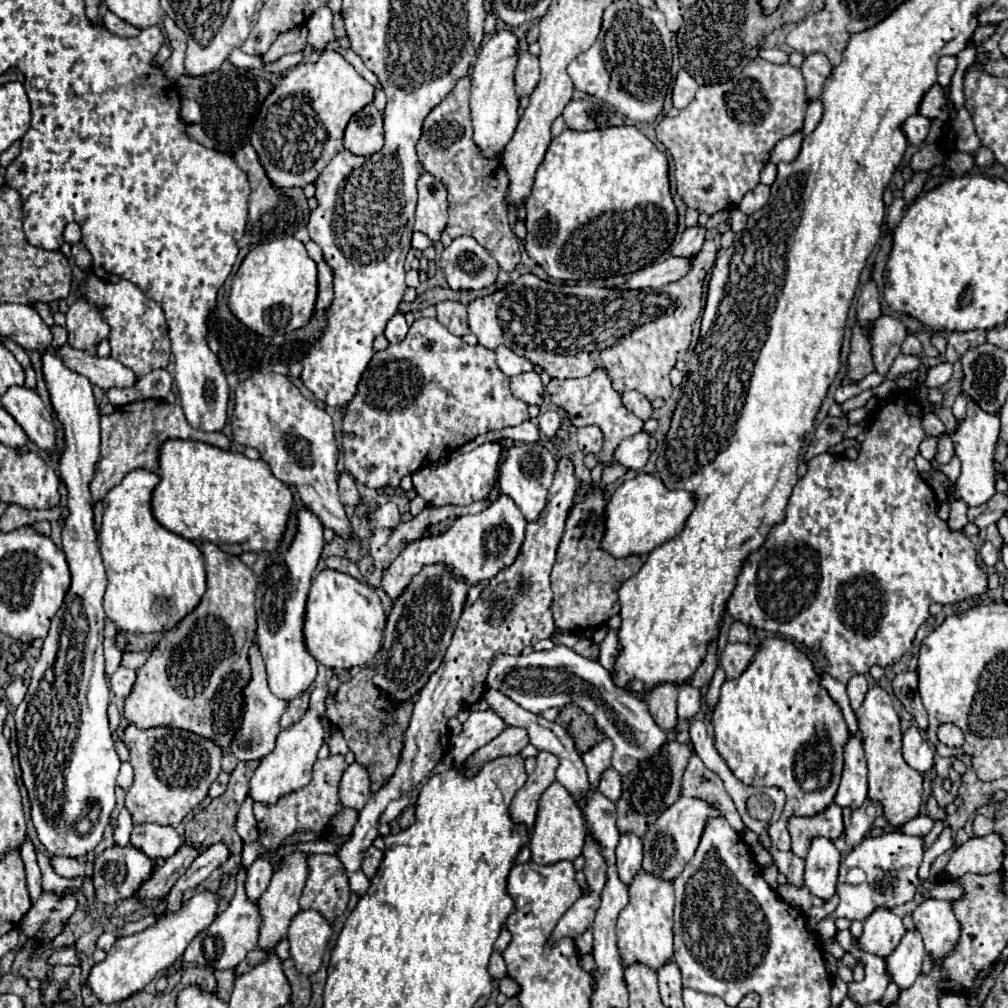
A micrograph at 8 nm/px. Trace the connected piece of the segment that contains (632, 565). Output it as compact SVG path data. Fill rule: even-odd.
M588 484L586 492L572 506L564 534L556 552L556 564L552 568L552 618L560 632L576 632L586 628L600 628L620 612L618 590L624 580L632 578L644 564L642 556L626 556L614 558L606 550L602 550L602 538L606 532L606 508L608 496L602 486L594 488Z

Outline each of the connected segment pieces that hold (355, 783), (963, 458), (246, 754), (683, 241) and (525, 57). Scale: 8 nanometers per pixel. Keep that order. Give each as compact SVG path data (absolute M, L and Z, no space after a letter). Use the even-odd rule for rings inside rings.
M354 762L346 768L346 772L340 780L340 800L344 806L360 810L360 808L364 808L368 798L370 798L368 770L362 764Z
M968 400L968 412L964 418L964 424L958 426L956 432L948 434L950 440L954 442L956 456L962 462L962 476L956 480L956 496L962 498L968 506L980 506L986 504L994 494L994 446L998 440L998 428L1000 428L1000 418L996 414L986 414L982 412L972 400Z
M254 642L250 646L248 660L250 660L250 668L252 668L252 680L244 686L244 692L242 692L242 696L244 696L244 708L242 708L238 732L236 732L236 736L232 738L232 744L230 744L230 752L238 760L260 760L260 758L264 758L274 748L274 740L276 740L278 732L282 730L280 728L280 716L286 710L286 702L280 700L278 696L274 696L272 690L268 688L264 660L260 656L258 642Z
M688 228L678 242L672 244L672 256L688 256L690 260L700 252L704 242L704 228Z
M518 52L518 64L516 64L516 94L518 96L530 96L534 86L538 84L540 78L540 68L538 68L538 58L534 54Z

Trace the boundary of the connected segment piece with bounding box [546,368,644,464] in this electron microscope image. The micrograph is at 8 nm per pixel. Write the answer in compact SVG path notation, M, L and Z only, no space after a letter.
M596 368L590 376L584 378L574 378L574 380L552 380L546 390L552 396L552 402L560 408L564 408L568 412L568 416L572 418L572 426L582 428L588 424L596 424L602 434L604 434L604 448L596 454L598 462L602 464L612 464L614 462L614 452L620 446L620 440L634 436L636 432L642 430L644 422L640 418L636 418L632 412L628 412L620 400L620 394L614 390L612 380L608 376L606 368Z

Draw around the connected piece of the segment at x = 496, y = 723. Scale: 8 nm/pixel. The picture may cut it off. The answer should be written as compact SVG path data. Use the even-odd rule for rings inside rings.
M492 710L470 712L468 720L462 722L460 734L450 736L450 752L454 756L454 762L462 764L470 754L494 740L504 728L506 724Z

